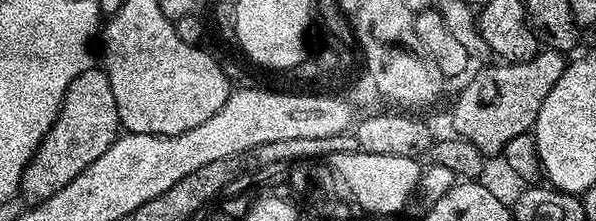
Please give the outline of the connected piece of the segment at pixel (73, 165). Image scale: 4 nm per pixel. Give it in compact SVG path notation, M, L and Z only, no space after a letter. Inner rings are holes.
M94 68L83 72L69 86L65 99L53 127L41 142L41 147L34 154L33 159L21 177L20 193L25 193L26 203L36 204L45 202L55 192L67 188L75 176L82 174L111 144L119 137L122 129L119 112L115 102L115 92L111 90L111 80L104 69Z

